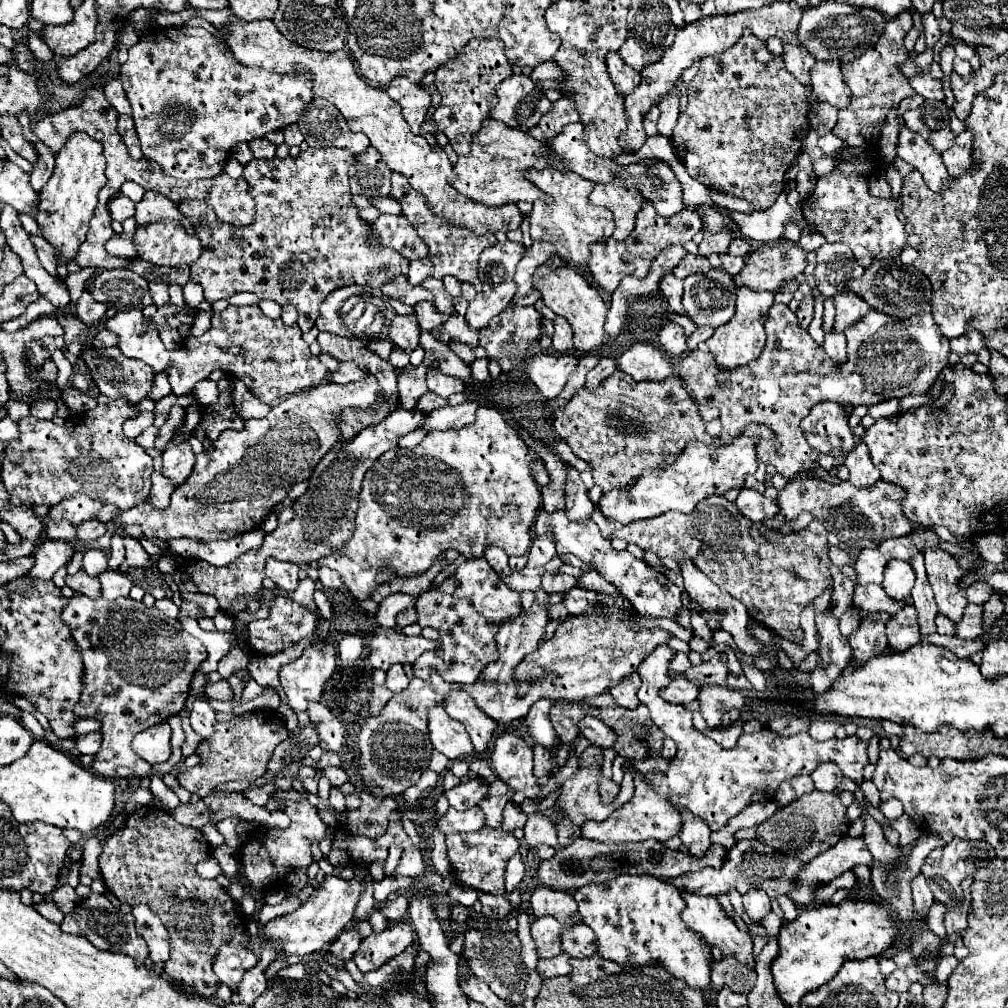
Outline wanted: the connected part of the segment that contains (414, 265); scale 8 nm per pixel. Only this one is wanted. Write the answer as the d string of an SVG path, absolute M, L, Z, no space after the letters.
M429 257L425 259L417 259L417 261L411 261L411 267L409 267L409 283L413 285L421 285L427 277L431 277L431 269L433 269L433 263Z

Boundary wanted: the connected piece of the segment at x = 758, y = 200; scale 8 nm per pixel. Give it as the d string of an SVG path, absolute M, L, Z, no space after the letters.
M743 31L739 41L717 55L717 59L699 61L699 73L691 81L687 97L687 111L679 115L671 143L689 175L711 191L741 197L753 203L755 209L769 209L783 191L783 175L797 161L801 141L809 131L809 101L805 87L785 69L785 61L765 47L765 41L757 39L751 31Z

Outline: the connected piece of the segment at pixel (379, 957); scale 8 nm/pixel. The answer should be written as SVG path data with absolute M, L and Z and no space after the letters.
M393 921L385 931L363 939L353 961L363 973L373 971L381 967L385 961L389 961L391 957L405 951L409 945L413 945L413 941L415 941L415 931L411 923Z

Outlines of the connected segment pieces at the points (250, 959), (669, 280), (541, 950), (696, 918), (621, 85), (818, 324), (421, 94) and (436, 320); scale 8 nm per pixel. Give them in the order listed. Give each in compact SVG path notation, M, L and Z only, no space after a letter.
M235 933L227 943L219 947L215 955L213 971L229 987L235 987L241 981L243 973L257 965L257 957L249 949L249 943L251 943L249 933Z
M673 273L663 275L663 279L659 281L659 289L663 293L663 297L667 299L667 303L673 307L675 313L685 315L685 309L681 307L681 295L683 295L683 281L677 279Z
M575 911L569 915L571 923L565 925L561 921L557 921L555 917L541 917L533 923L533 941L537 943L537 953L541 959L547 959L547 957L555 957L561 953L561 933L565 929L571 929L579 923L583 923L581 915Z
M681 891L681 897L687 903L687 907L681 913L681 919L685 921L685 925L689 929L693 929L695 933L699 933L705 939L707 945L719 945L723 949L723 955L735 955L737 959L741 959L741 963L747 963L749 967L753 967L751 935L737 929L735 921L725 913L725 909L721 907L721 903L717 901L715 895L699 895L699 893Z
M609 51L605 61L607 61L609 75L611 75L615 87L623 95L629 95L629 91L633 91L633 87L637 87L637 83L639 83L639 73L623 61L619 51Z
M817 295L815 297L815 317L813 317L813 321L811 321L811 325L809 325L809 329L807 329L811 335L813 335L813 339L821 345L823 343L823 299L821 299L821 295Z
M397 77L393 79L393 83L387 87L387 93L389 97L399 103L401 111L403 111L403 117L407 119L409 127L413 133L419 133L419 135L427 135L427 141L431 145L435 145L435 137L431 133L425 133L423 131L423 121L425 121L425 115L427 115L427 109L431 105L431 95L417 83L411 83L409 79L405 77Z
M419 301L415 305L415 313L417 313L417 321L421 329L435 329L439 327L443 321L447 321L445 315L441 315L431 301Z

